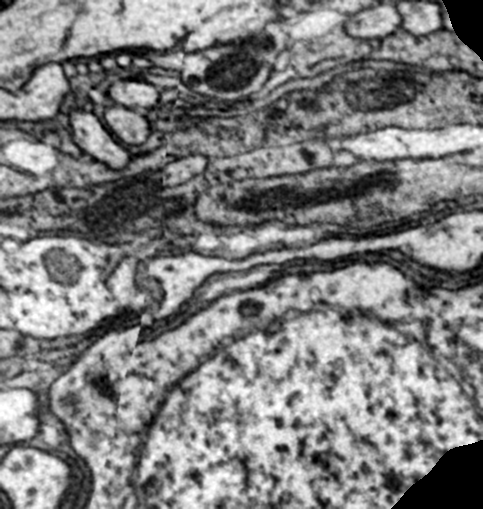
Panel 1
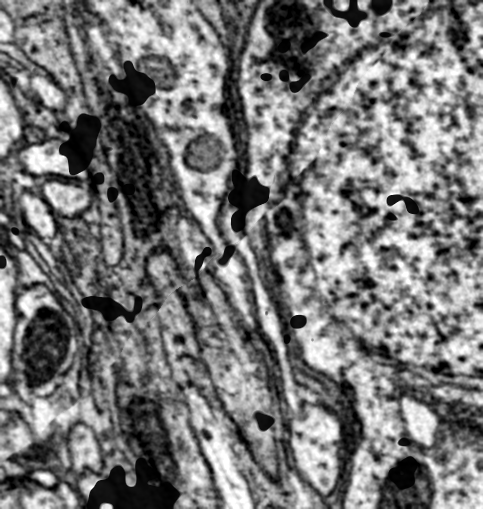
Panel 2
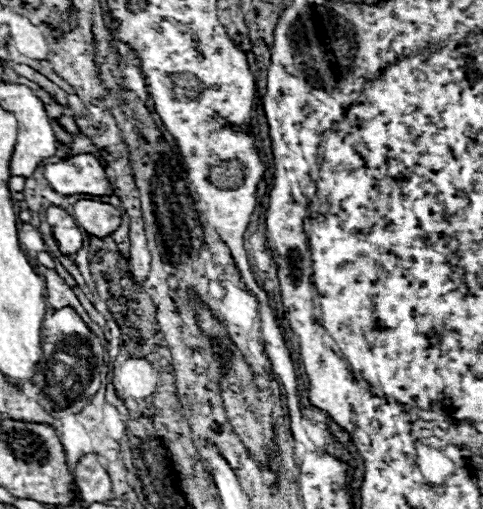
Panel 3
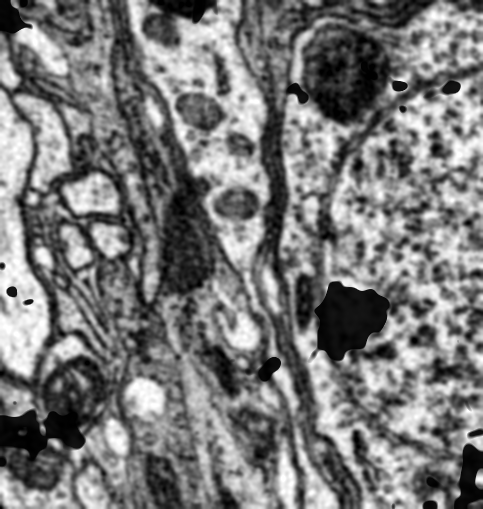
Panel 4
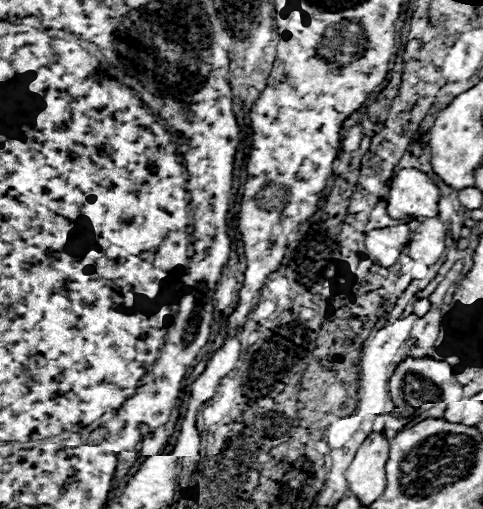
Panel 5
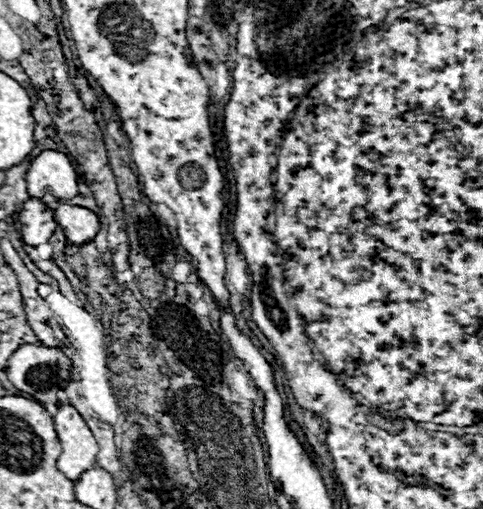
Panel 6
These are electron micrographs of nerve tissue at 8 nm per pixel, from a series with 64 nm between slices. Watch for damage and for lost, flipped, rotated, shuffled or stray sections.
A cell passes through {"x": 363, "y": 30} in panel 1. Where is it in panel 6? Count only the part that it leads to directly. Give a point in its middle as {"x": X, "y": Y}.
{"x": 80, "y": 453}

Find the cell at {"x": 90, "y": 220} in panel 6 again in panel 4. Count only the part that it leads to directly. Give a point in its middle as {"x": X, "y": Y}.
{"x": 113, "y": 241}

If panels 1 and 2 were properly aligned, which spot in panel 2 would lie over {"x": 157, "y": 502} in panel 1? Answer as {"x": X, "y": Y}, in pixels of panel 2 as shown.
{"x": 416, "y": 48}

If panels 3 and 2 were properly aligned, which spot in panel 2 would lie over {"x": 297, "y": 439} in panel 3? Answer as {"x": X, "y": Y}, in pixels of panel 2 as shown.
{"x": 285, "y": 400}

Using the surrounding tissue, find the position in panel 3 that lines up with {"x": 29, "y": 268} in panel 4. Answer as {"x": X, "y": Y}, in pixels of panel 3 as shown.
{"x": 16, "y": 251}

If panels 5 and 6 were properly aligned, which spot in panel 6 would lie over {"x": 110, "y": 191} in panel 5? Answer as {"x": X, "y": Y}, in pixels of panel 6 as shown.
{"x": 356, "y": 171}

